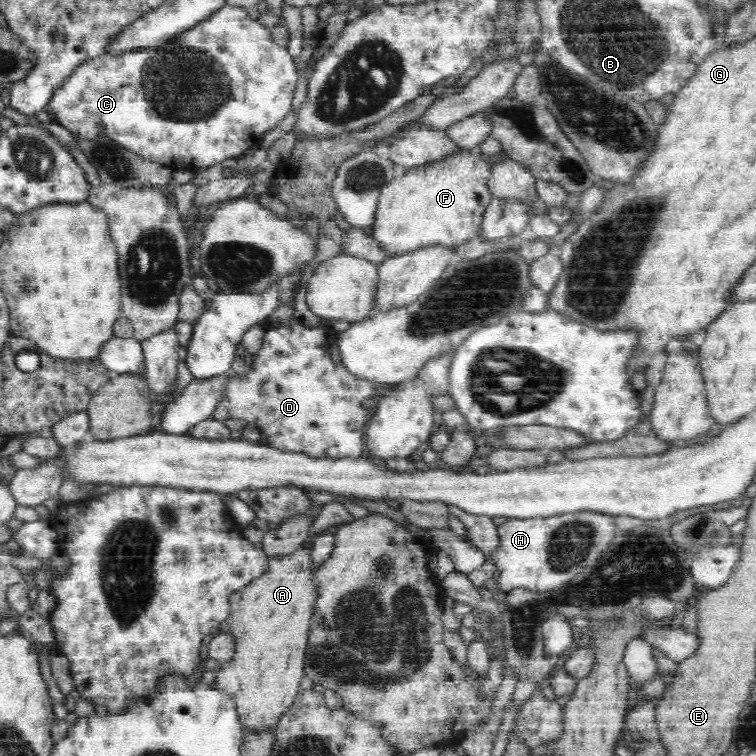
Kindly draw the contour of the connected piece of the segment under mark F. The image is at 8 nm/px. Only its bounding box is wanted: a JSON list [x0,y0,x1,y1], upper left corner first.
[372,152,492,256]

